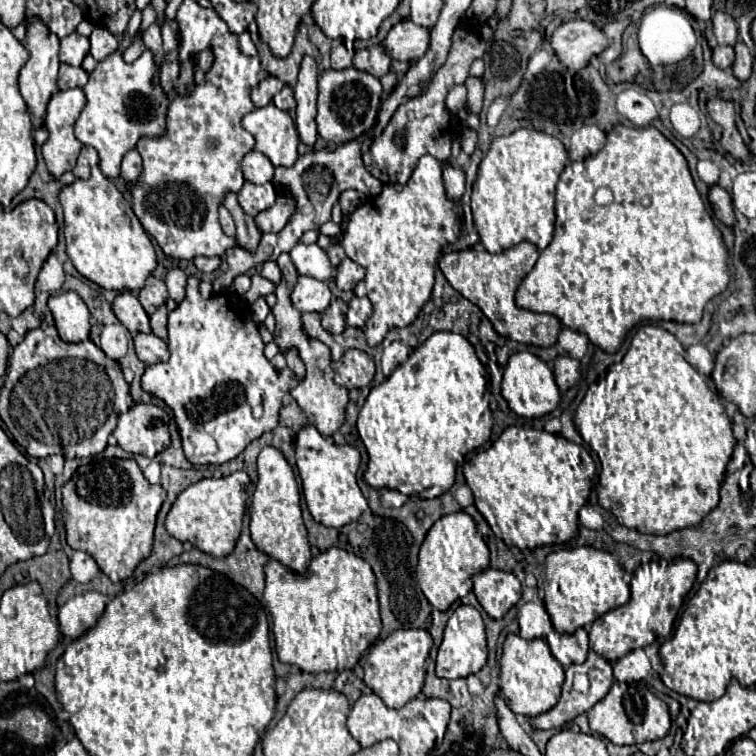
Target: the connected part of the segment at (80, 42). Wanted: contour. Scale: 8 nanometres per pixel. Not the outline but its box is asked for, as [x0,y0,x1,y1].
[59,32,89,66]

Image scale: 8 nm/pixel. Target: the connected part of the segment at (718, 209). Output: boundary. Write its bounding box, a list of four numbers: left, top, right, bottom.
[709,186,737,228]

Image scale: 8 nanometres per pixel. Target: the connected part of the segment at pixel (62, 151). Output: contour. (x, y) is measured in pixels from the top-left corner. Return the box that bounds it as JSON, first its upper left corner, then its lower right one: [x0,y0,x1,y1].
[43,88,85,178]

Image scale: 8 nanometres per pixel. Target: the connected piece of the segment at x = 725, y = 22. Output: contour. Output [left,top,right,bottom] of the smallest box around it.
[713,12,739,46]

